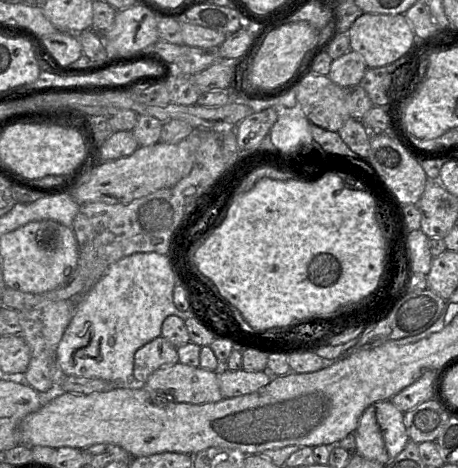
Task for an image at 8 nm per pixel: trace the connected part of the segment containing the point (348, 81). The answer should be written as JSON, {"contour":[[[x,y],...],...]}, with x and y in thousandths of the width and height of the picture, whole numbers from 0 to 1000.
{"contour":[[[764,107],[725,130],[714,165],[742,186],[784,182],[801,145],[793,122]]]}

